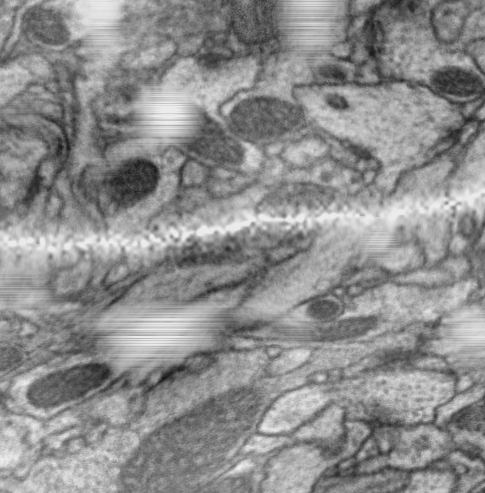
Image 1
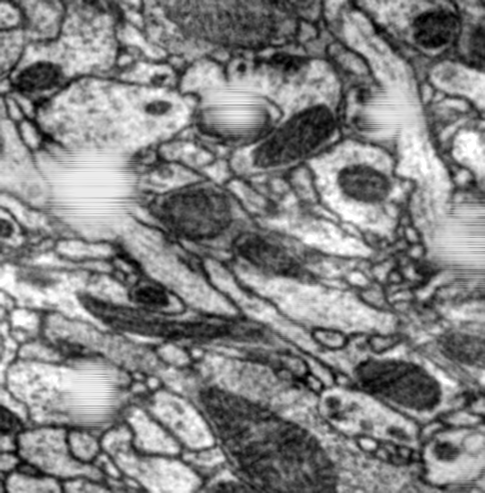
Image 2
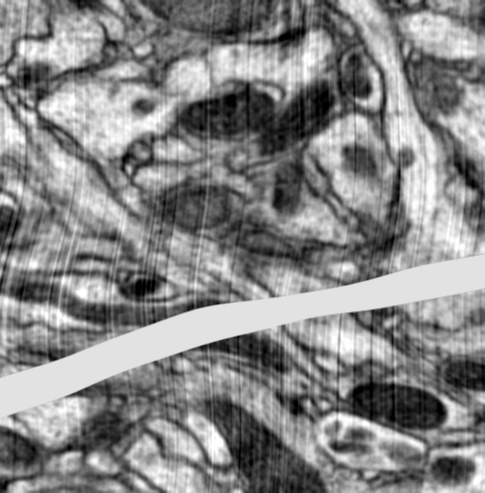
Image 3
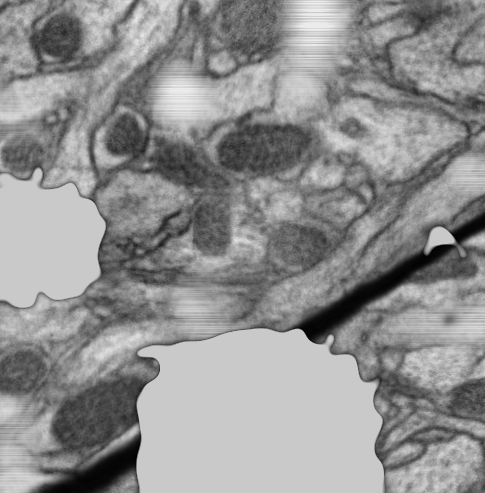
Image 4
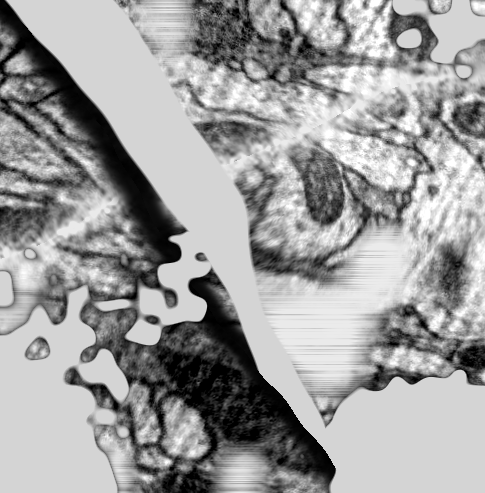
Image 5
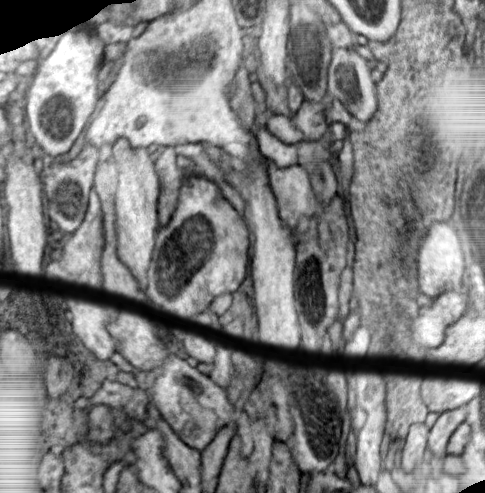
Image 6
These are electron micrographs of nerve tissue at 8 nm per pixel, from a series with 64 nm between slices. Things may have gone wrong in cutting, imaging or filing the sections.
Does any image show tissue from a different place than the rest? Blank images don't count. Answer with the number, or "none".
none

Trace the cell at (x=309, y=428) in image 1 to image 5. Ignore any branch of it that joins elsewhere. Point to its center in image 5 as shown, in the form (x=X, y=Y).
(x=147, y=429)

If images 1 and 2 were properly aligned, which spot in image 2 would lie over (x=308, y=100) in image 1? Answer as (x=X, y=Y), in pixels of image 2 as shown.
(x=191, y=104)

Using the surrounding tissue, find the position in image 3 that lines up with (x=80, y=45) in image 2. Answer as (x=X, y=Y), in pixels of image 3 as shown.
(x=73, y=41)

